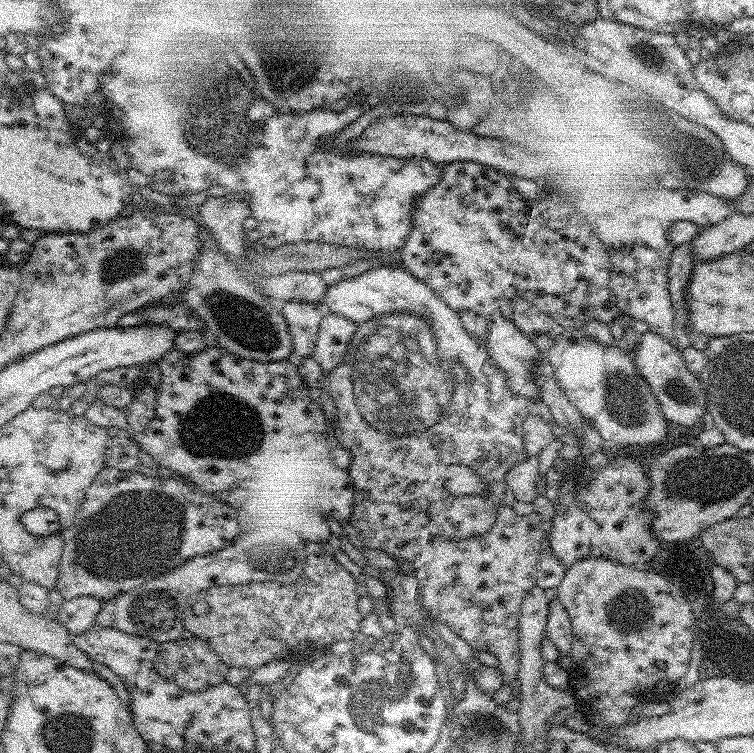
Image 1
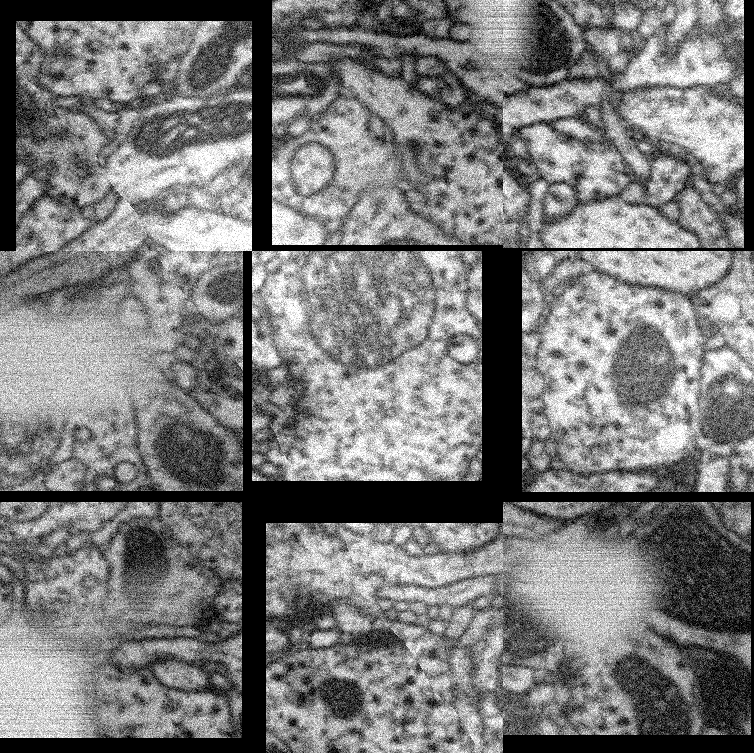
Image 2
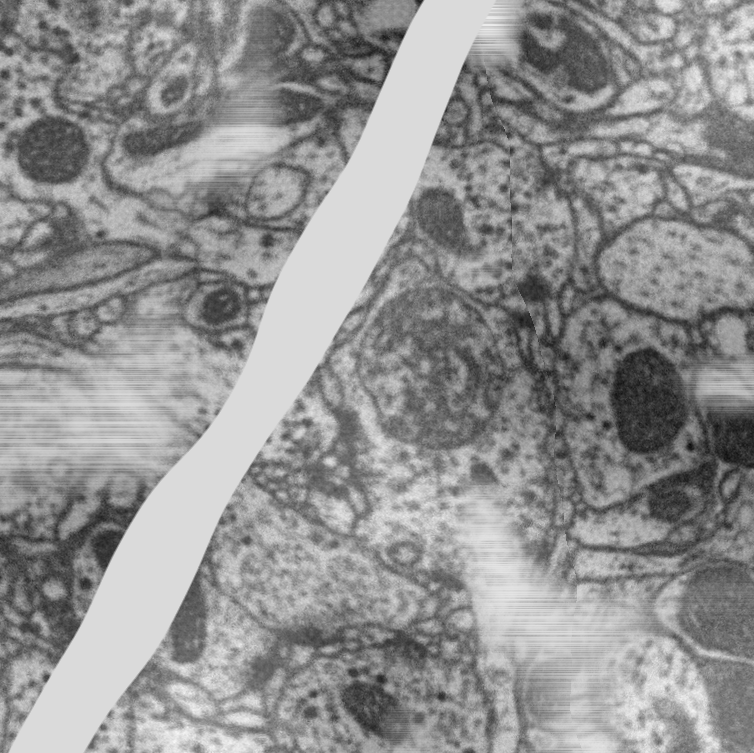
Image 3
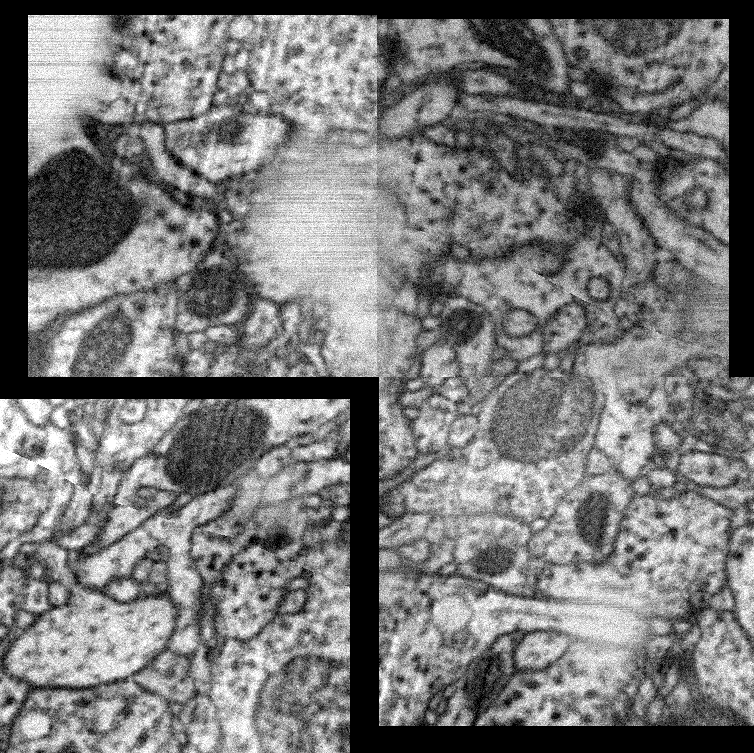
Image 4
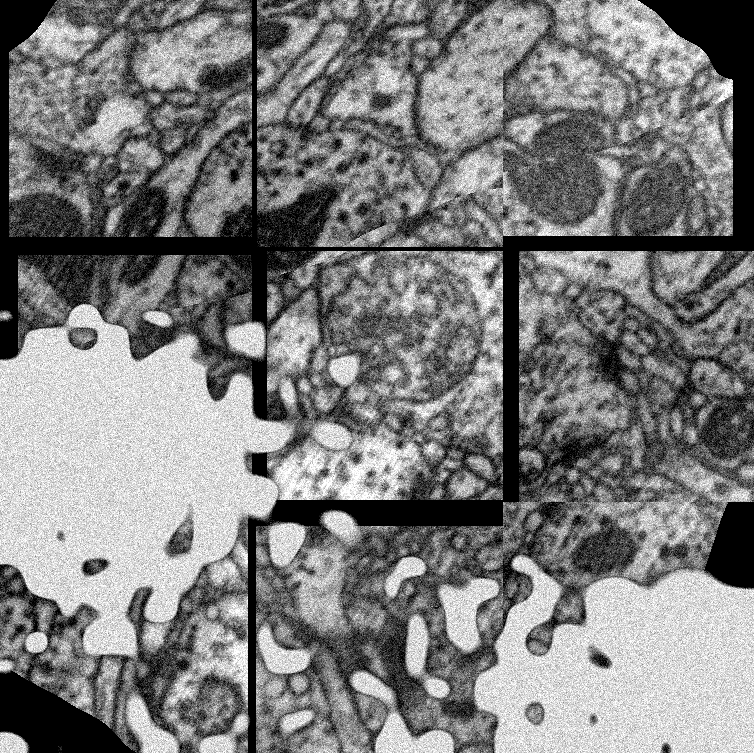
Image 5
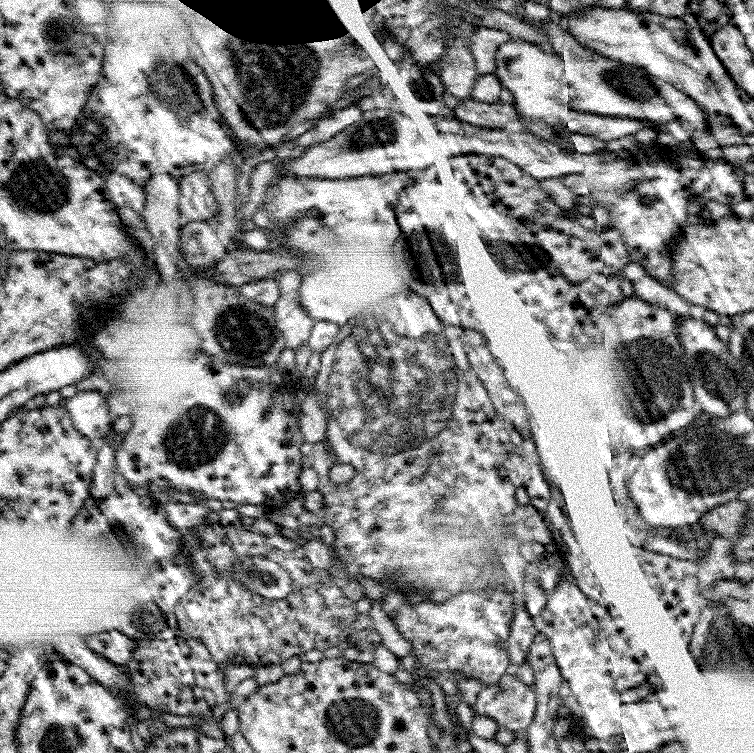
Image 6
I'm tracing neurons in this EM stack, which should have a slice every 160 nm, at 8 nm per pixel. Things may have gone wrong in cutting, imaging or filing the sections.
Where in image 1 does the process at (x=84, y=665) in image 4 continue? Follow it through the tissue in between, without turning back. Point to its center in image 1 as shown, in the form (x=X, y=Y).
(x=740, y=295)

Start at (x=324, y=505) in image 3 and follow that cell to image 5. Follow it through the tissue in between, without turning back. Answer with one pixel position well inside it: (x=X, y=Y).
(x=463, y=484)

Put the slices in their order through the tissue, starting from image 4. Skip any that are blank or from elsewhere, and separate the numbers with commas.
4, 2, 3, 5, 6, 1

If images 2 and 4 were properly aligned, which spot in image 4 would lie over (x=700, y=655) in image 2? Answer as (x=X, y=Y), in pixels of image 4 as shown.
(x=48, y=316)

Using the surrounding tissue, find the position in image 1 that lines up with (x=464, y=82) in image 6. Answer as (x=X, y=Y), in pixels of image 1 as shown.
(x=451, y=80)

